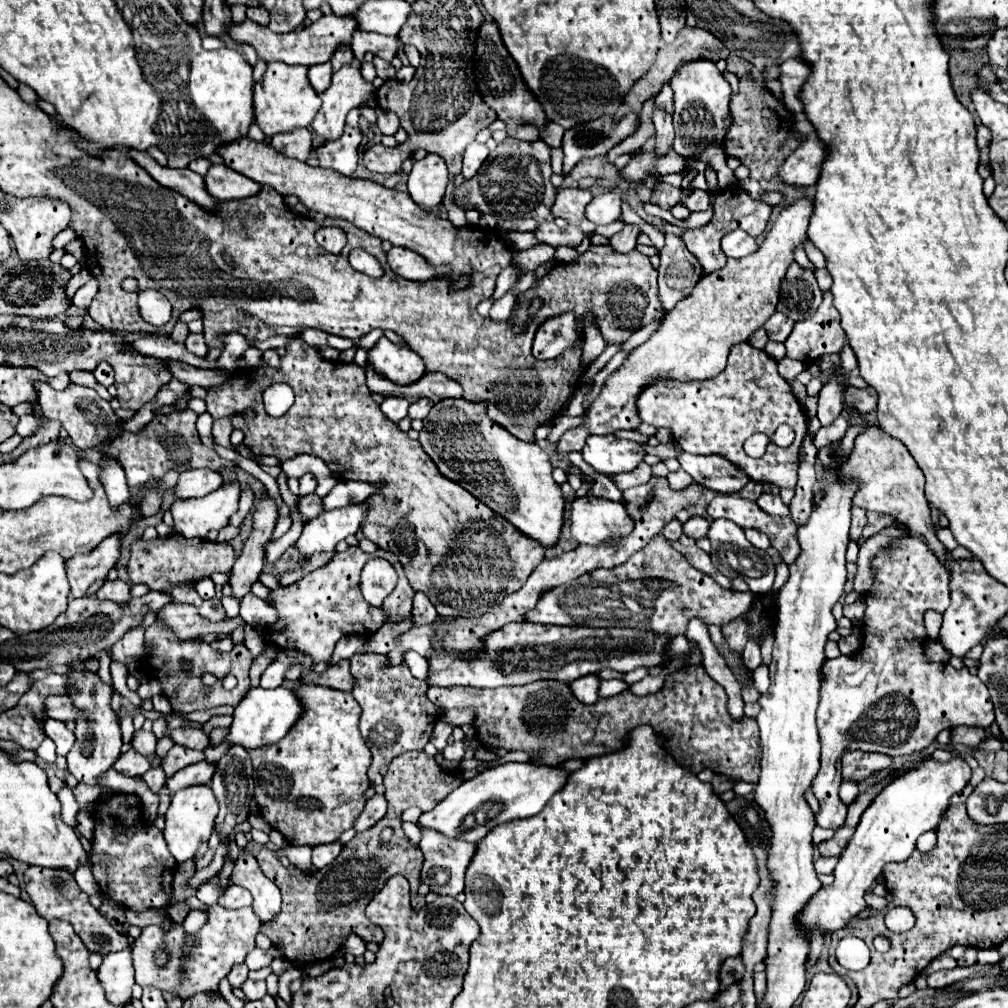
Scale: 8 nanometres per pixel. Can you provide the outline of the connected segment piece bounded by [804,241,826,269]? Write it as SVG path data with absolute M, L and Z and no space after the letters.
M806 241L804 243L804 250L808 259L813 263L816 269L824 268L826 266L824 255L813 246L811 241Z

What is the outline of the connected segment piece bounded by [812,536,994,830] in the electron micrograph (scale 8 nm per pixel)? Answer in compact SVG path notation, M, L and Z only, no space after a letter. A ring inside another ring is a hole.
M900 538L900 540L894 540L892 542L894 550L880 550L876 554L876 558L872 560L872 568L876 570L876 576L874 576L874 584L870 588L870 592L866 594L866 612L864 612L864 642L862 642L862 648L858 654L852 654L852 656L840 656L840 658L827 659L822 665L822 696L820 696L820 742L822 742L822 756L820 756L820 772L816 774L816 780L812 782L812 792L816 794L816 798L820 800L820 812L816 814L816 824L822 826L822 828L840 828L844 824L844 818L846 818L846 806L844 802L840 800L838 796L838 788L840 788L840 758L842 754L850 748L850 750L868 750L868 752L880 752L880 754L886 754L886 756L910 756L914 752L922 752L926 750L938 736L938 732L942 730L952 730L956 726L974 726L974 728L984 728L988 730L994 722L994 704L990 700L990 694L988 694L988 688L986 684L978 678L978 676L972 676L968 672L968 668L962 668L962 670L954 670L950 664L928 664L924 660L924 650L922 650L922 644L926 640L926 630L924 630L924 612L926 610L938 610L938 612L944 612L948 606L950 606L950 590L948 590L948 582L950 582L950 572L948 568L930 552L930 548L920 540L920 538Z

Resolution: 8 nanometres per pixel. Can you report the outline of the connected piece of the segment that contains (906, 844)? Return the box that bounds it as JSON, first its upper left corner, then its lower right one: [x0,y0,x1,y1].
[800,758,970,934]

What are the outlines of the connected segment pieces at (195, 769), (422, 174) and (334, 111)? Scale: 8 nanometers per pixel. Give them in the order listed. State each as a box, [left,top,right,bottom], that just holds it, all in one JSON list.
[[166,760,214,796],[408,154,448,210],[312,60,376,140]]

